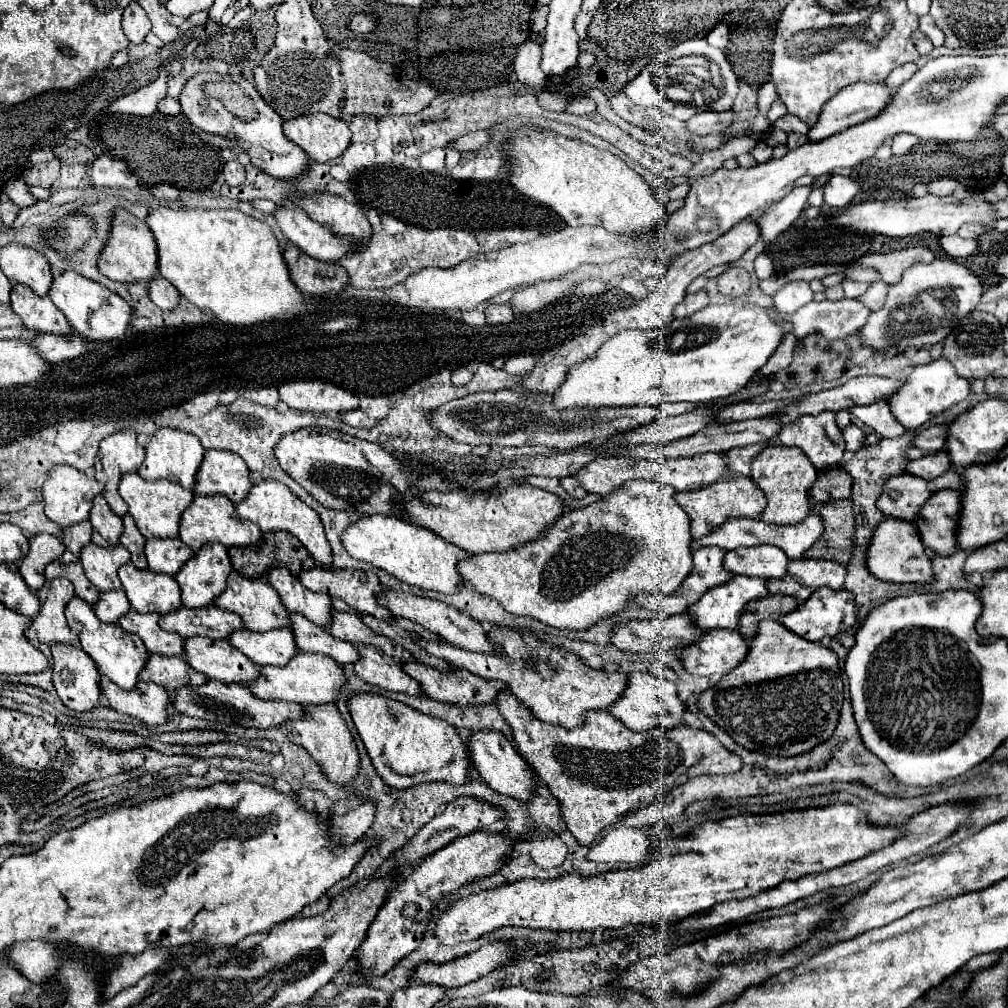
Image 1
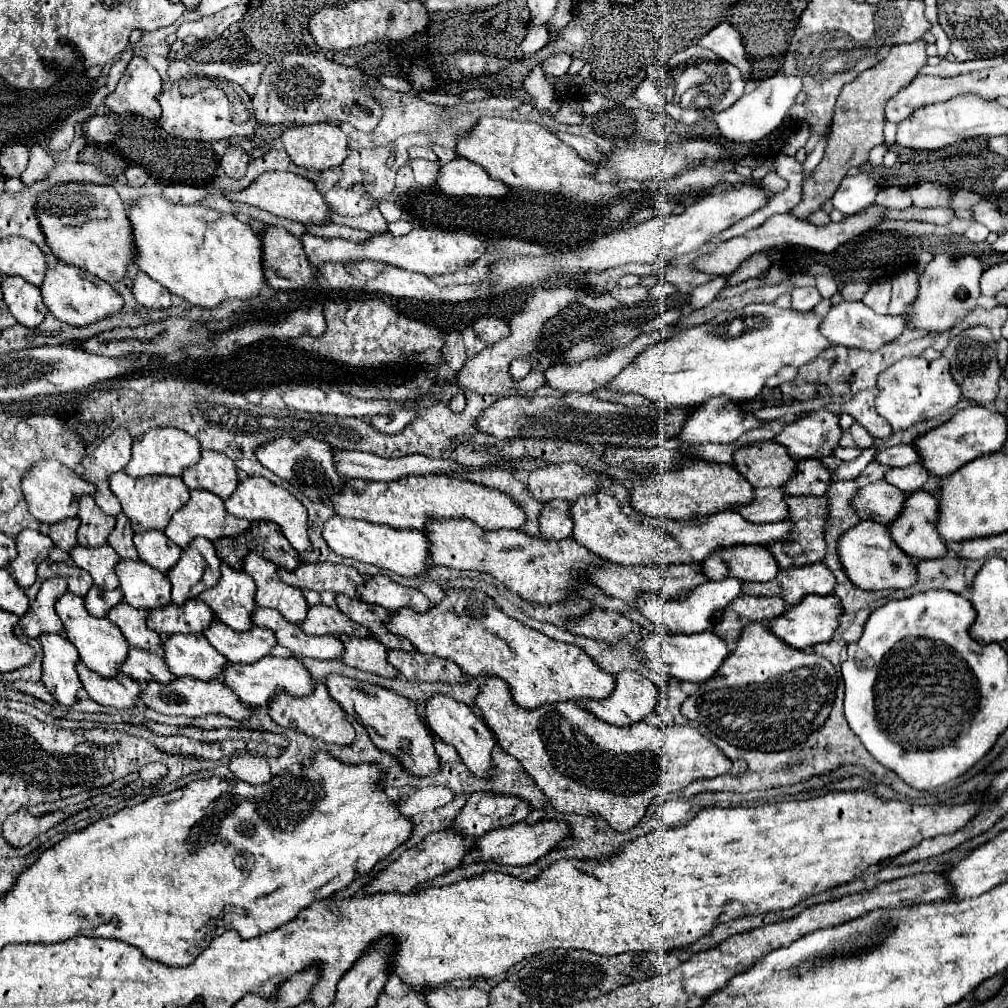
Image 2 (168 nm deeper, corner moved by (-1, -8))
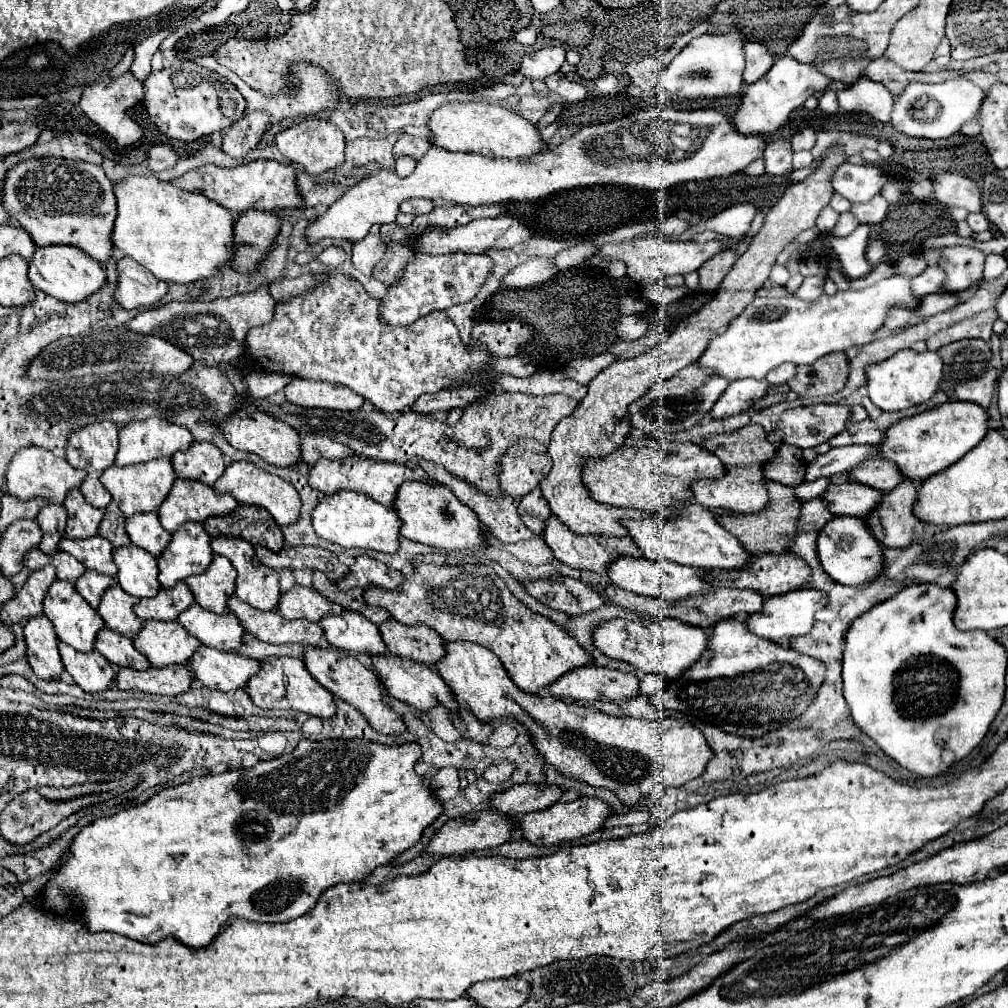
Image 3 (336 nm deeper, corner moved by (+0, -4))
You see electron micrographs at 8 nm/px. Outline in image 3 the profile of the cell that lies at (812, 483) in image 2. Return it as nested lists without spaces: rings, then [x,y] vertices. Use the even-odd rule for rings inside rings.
[[[781,444],[777,458],[765,464],[765,478],[783,486],[799,486],[805,482],[805,466],[801,448]]]

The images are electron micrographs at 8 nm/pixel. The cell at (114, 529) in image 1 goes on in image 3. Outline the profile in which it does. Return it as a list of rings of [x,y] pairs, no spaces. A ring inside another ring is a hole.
[[[77,488],[69,490],[63,506],[67,508],[69,514],[65,528],[67,538],[91,538],[97,534],[97,526],[105,512],[101,508],[91,506]]]

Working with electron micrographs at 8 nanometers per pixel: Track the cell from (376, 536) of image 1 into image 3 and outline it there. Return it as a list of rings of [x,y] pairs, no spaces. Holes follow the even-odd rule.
[[[343,490],[333,496],[321,496],[317,508],[313,510],[313,528],[319,538],[339,544],[341,548],[361,548],[377,550],[383,554],[395,554],[399,550],[401,538],[401,518],[379,502],[365,498],[363,494]]]

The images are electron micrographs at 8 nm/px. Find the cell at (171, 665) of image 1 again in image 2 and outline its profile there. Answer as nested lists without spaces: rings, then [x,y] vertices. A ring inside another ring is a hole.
[[[130,648],[126,660],[120,664],[120,672],[130,676],[136,682],[156,680],[156,682],[172,682],[176,676],[166,670],[164,658],[158,652]]]

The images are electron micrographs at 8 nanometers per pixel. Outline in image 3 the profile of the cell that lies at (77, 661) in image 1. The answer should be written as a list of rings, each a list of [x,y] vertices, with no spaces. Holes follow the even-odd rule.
[[[45,616],[31,618],[25,628],[27,640],[27,660],[41,680],[59,680],[65,670],[59,656],[59,638],[53,630],[53,624]]]

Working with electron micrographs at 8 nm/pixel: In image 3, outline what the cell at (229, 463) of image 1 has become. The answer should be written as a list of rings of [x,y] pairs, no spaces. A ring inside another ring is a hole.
[[[195,442],[189,450],[173,456],[173,468],[183,470],[183,478],[187,480],[199,480],[207,486],[215,486],[227,464],[217,446],[209,442]]]

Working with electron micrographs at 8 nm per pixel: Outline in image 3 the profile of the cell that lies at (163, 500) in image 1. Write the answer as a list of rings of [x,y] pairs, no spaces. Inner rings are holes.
[[[157,458],[145,464],[135,464],[135,466],[109,466],[101,474],[101,484],[105,490],[113,496],[113,502],[121,508],[121,512],[129,518],[139,512],[157,512],[159,506],[165,502],[167,494],[171,492],[173,484],[177,480],[177,474],[173,470],[173,464],[169,458]]]

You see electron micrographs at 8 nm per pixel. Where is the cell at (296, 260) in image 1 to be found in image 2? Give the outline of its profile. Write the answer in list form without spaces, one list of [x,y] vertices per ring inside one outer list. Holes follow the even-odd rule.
[[[268,224],[262,238],[262,268],[270,288],[296,290],[306,288],[316,270],[306,262],[302,244],[286,228]]]

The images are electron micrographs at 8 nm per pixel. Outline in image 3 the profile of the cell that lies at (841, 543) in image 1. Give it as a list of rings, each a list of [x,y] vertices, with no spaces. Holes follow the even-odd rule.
[[[767,480],[767,490],[769,490],[769,504],[761,514],[749,514],[749,516],[731,516],[731,518],[721,518],[719,524],[731,532],[735,538],[741,540],[741,544],[753,552],[753,554],[781,554],[787,552],[789,546],[793,544],[793,538],[797,536],[797,514],[801,512],[803,502],[793,496],[793,490],[789,486],[781,486],[777,482]]]

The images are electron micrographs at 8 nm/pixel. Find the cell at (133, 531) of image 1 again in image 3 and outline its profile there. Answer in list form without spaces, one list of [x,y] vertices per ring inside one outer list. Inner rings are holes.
[[[113,502],[105,508],[105,518],[101,520],[97,534],[101,538],[109,540],[115,548],[131,544],[131,540],[129,540],[129,536],[125,532],[125,516],[121,514],[119,506],[115,506]]]

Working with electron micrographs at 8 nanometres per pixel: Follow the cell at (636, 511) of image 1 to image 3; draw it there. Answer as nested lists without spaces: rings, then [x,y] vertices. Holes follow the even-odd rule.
[[[405,482],[405,486],[397,492],[397,514],[403,520],[401,536],[415,540],[419,544],[439,548],[445,552],[455,550],[485,550],[489,546],[489,530],[479,522],[477,514],[469,510],[449,488],[445,486],[429,486],[425,482]]]

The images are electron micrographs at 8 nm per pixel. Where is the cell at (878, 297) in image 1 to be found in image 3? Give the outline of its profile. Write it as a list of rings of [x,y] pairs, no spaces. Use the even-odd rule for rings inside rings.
[[[929,266],[925,268],[923,274],[913,278],[913,294],[925,296],[929,292],[941,290],[941,284],[945,280],[945,273],[939,266]]]

